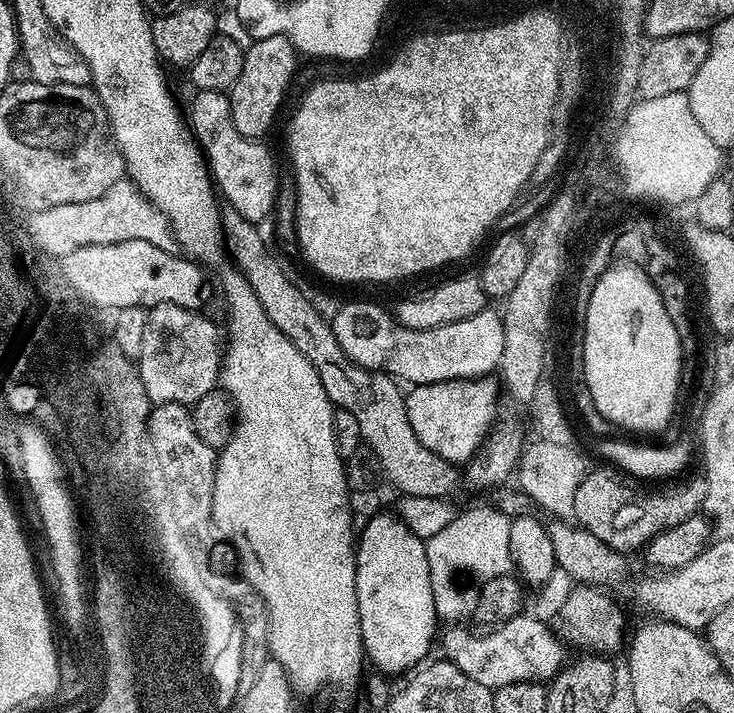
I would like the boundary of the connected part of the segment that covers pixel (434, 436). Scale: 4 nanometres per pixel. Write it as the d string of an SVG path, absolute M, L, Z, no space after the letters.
M481 378L409 387L404 401L410 426L414 426L414 434L430 434L430 440L460 440L460 444L464 444L465 454L475 456L493 431L497 419L495 383L497 384L495 379Z

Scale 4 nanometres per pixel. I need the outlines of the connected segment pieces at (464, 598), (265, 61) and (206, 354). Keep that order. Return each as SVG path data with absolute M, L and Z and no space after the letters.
M495 506L468 508L465 512L457 511L448 526L443 527L438 534L434 534L426 541L424 549L426 550L426 562L430 562L430 582L434 594L434 606L436 607L436 615L441 621L459 621L456 620L459 616L464 616L467 612L469 615L475 609L478 592L475 587L468 588L468 576L476 575L477 581L483 582L490 578L507 576L513 571L512 555L508 549L509 523L510 518Z
M271 36L253 40L252 45L244 50L242 74L230 90L230 114L234 118L234 130L251 140L260 140L272 128L280 107L284 104L284 95L292 84L292 75L296 72L298 53L288 37Z
M177 304L147 309L138 369L146 394L156 404L191 406L217 387L222 367L222 332L199 311Z

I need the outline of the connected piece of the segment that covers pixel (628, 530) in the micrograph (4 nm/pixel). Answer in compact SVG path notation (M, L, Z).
M599 466L585 471L578 490L574 490L572 516L580 527L590 530L598 542L613 548L615 552L629 554L635 548L643 549L658 534L686 522L703 509L706 498L706 482L703 475L696 474L681 484L668 482L665 488L646 486L643 479L629 478L612 466Z

